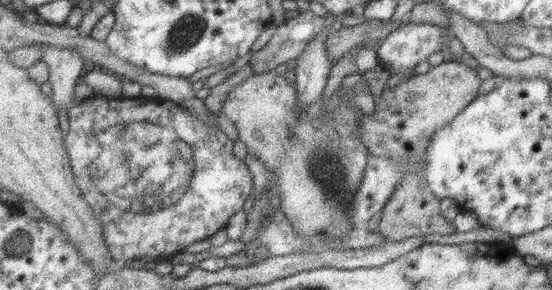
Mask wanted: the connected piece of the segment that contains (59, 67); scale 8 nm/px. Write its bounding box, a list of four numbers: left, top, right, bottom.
[37,44,88,111]

